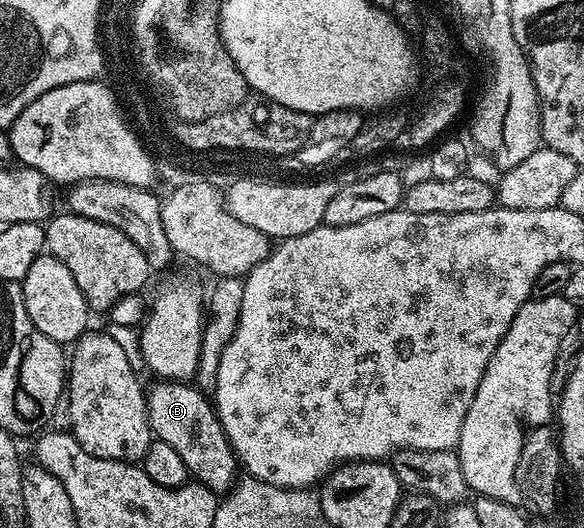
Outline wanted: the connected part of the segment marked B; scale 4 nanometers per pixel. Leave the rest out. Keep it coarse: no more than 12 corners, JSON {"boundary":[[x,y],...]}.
{"boundary":[[160,380],[146,392],[155,439],[189,477],[224,494],[238,461],[199,387]]}

